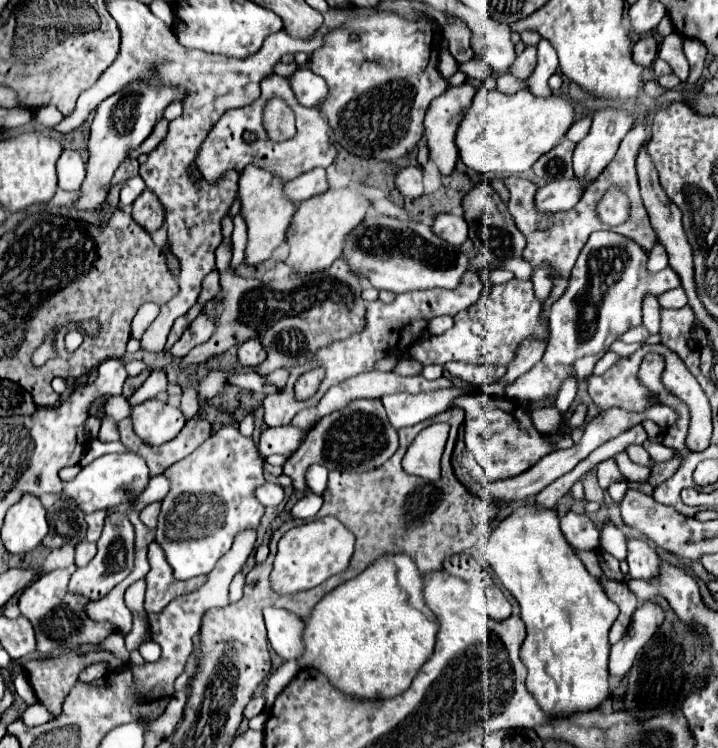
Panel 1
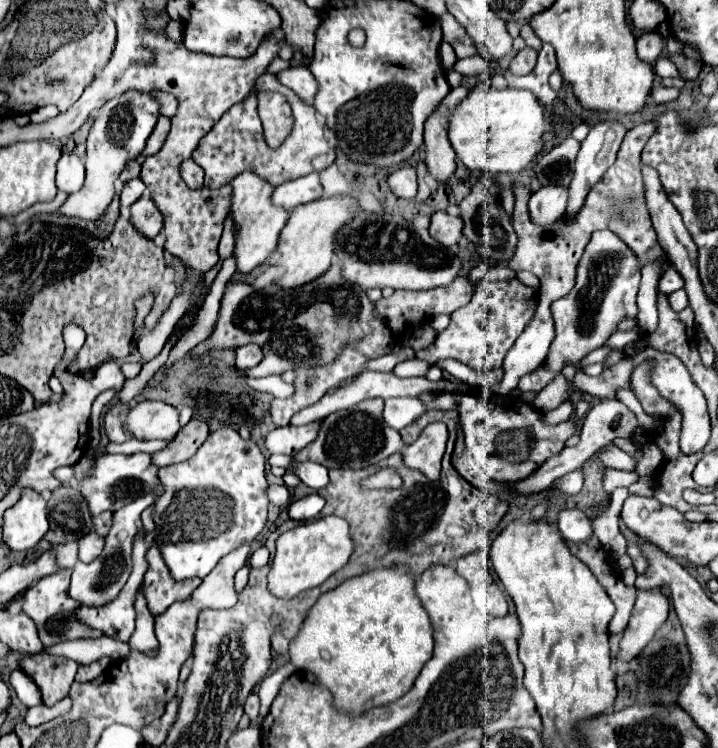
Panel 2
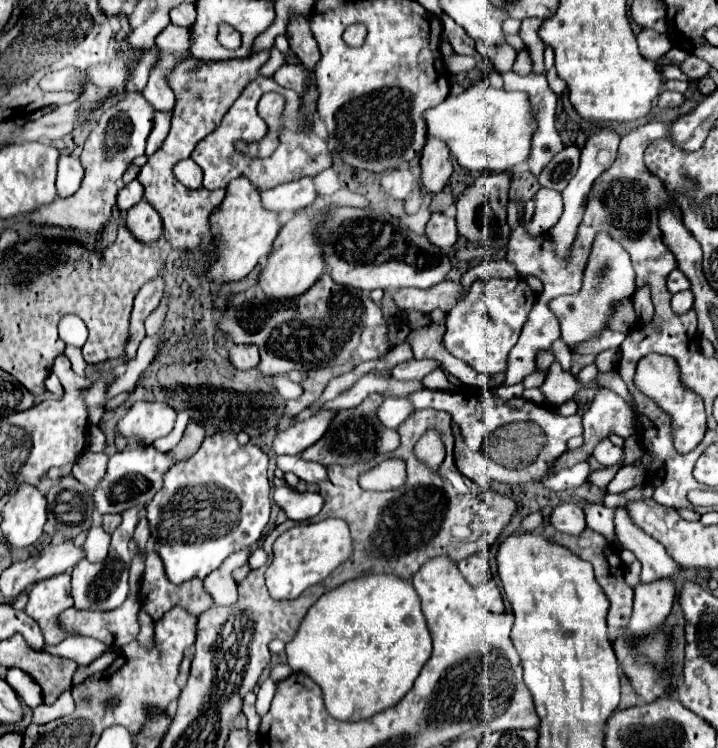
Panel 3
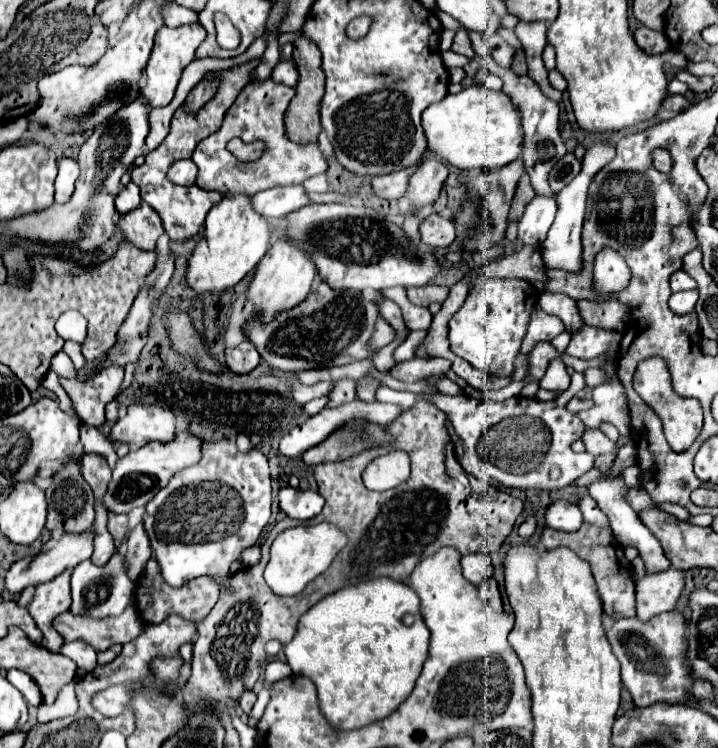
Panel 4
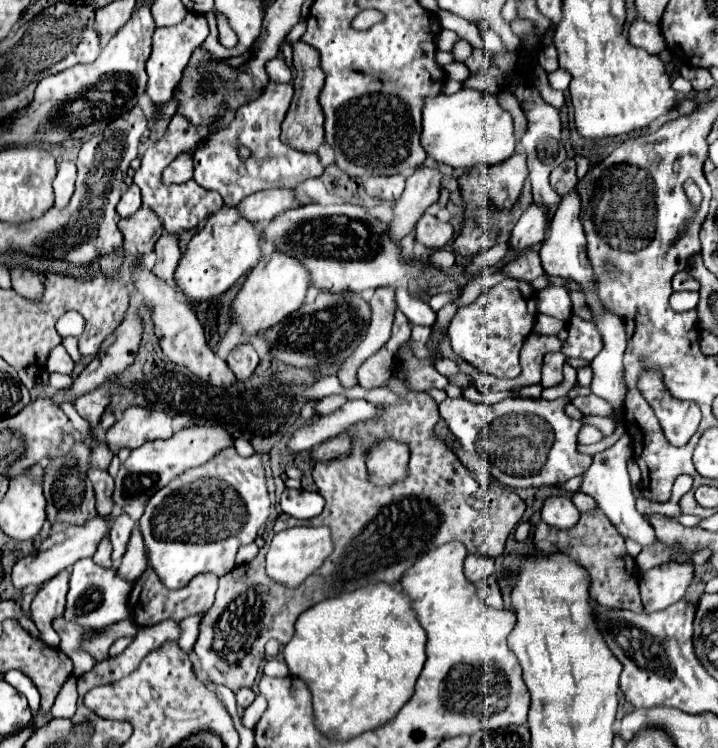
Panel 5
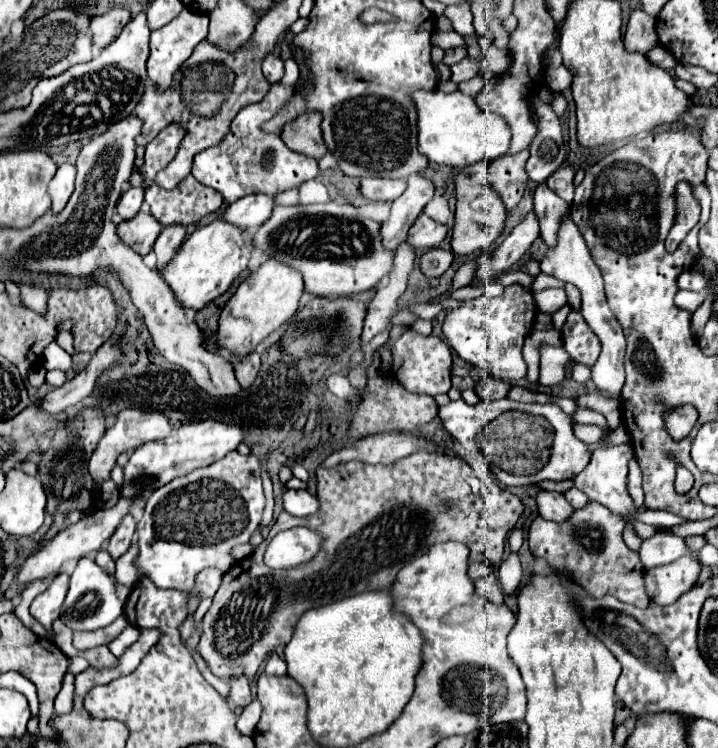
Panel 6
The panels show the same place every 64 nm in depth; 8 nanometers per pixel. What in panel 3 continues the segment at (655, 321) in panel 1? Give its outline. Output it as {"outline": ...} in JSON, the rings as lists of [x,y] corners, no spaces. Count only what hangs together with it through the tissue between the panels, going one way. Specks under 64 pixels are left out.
{"outline":[[[644,286],[640,288],[640,292],[636,292],[634,296],[634,310],[638,314],[640,320],[650,320],[652,318],[652,300],[650,300],[650,290]]]}

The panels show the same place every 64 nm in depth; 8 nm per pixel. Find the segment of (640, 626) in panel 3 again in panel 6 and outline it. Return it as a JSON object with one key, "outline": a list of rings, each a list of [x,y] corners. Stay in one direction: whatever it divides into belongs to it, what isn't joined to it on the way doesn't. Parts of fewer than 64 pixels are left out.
{"outline":[[[682,556],[670,564],[650,568],[644,576],[648,596],[654,604],[672,604],[696,584],[700,570],[702,564],[696,556]]]}

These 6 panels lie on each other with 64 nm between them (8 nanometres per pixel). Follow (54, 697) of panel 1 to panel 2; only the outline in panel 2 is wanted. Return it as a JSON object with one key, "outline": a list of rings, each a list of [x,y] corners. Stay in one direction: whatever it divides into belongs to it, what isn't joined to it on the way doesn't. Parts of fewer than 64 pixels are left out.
{"outline":[[[38,652],[34,656],[26,656],[20,660],[20,668],[32,676],[36,686],[42,692],[42,702],[46,706],[62,700],[76,676],[78,662],[62,656],[50,656],[46,652]]]}

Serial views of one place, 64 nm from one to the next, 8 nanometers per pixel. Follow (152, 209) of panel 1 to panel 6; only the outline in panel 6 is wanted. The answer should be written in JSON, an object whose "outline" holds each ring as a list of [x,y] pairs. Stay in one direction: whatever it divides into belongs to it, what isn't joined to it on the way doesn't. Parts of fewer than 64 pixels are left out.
{"outline":[[[138,212],[134,218],[124,220],[118,226],[120,240],[140,256],[146,256],[152,250],[160,232],[162,232],[162,226],[158,224],[158,220],[146,212]]]}

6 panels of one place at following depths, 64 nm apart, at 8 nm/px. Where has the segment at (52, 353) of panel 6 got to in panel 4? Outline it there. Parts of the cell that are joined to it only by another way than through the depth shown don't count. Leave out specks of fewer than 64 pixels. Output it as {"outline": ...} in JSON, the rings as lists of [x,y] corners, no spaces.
{"outline":[[[62,350],[56,352],[56,356],[52,358],[50,370],[54,370],[58,376],[64,376],[64,378],[76,378],[74,364],[72,364],[72,360],[70,360]]]}

